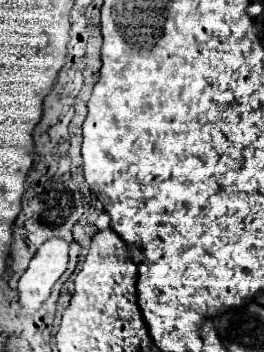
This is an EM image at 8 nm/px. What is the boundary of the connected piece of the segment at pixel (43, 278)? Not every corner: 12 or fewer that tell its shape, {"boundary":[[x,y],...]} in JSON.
{"boundary":[[49,238],[19,278],[19,302],[33,314],[67,270],[69,242]]}

